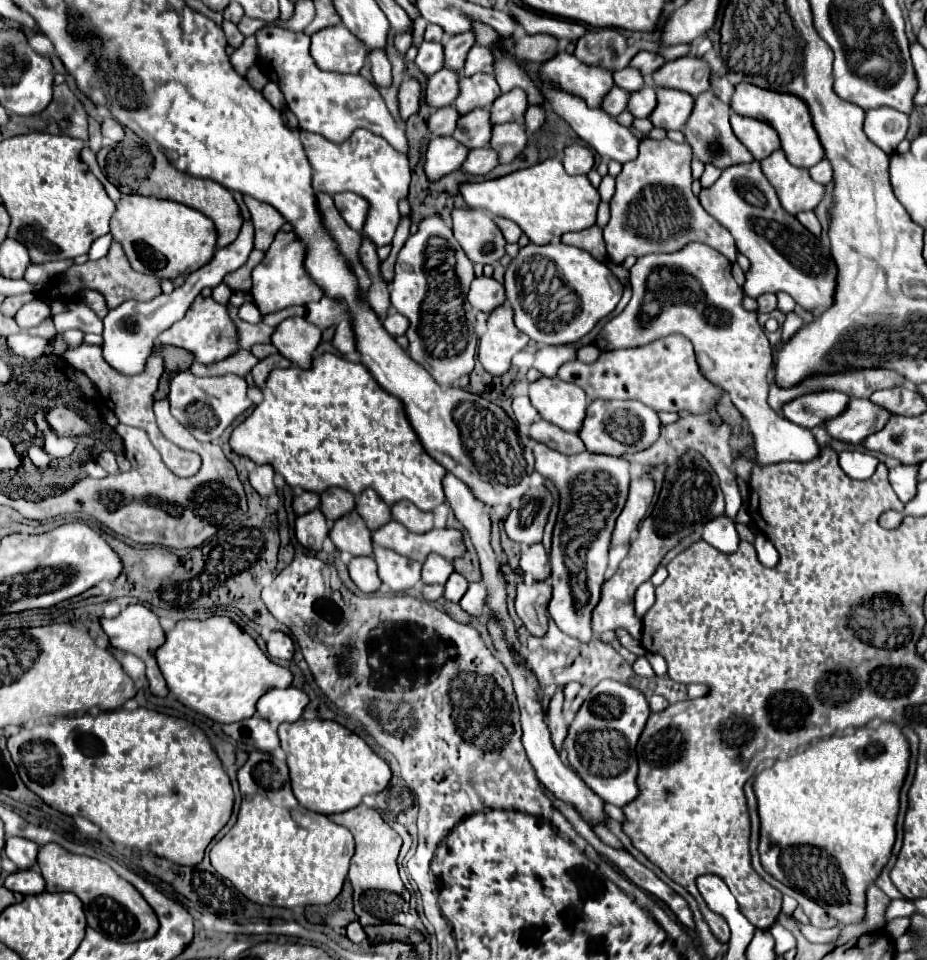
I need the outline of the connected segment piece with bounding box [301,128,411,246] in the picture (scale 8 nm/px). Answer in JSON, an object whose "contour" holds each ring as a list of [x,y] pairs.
{"contour":[[[357,128],[345,142],[335,144],[319,134],[313,132],[301,132],[301,142],[307,152],[307,158],[315,170],[313,174],[313,190],[315,192],[355,192],[371,202],[371,212],[367,216],[363,234],[375,244],[385,246],[391,244],[397,222],[401,218],[399,214],[399,200],[407,196],[409,182],[411,182],[411,168],[405,154],[399,154],[385,138],[365,130]]]}

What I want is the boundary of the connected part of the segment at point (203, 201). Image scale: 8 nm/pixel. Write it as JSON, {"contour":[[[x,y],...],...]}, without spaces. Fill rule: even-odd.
{"contour":[[[129,138],[115,144],[113,148],[101,148],[97,152],[97,162],[101,166],[101,172],[107,176],[107,180],[121,194],[139,194],[139,196],[165,198],[165,200],[181,202],[185,206],[191,206],[191,208],[203,212],[217,226],[217,234],[219,234],[217,248],[225,248],[237,238],[237,234],[241,230],[241,224],[243,224],[241,210],[239,210],[239,204],[235,202],[233,194],[227,188],[223,188],[221,184],[217,184],[213,180],[203,180],[203,178],[195,178],[191,174],[179,172],[175,166],[171,166],[171,162],[167,162],[167,158],[161,152],[153,154],[143,142],[129,140]]]}

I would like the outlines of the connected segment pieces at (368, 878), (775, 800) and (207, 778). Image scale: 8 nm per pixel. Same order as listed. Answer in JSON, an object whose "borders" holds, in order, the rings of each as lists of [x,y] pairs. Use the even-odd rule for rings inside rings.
{"borders":[[[[359,804],[357,808],[351,808],[341,814],[331,814],[329,816],[335,824],[345,826],[351,830],[357,850],[351,860],[349,868],[349,880],[353,884],[353,902],[355,902],[355,914],[359,916],[361,926],[369,924],[403,924],[403,926],[413,926],[413,916],[411,906],[409,906],[409,890],[405,888],[403,880],[399,878],[397,870],[397,856],[401,848],[401,836],[383,822],[377,810]]],[[[881,722],[877,728],[857,728],[853,734],[845,734],[845,736],[827,736],[817,740],[815,744],[807,746],[803,752],[797,752],[785,760],[777,760],[771,768],[765,768],[757,780],[755,780],[755,794],[757,794],[757,802],[759,802],[759,818],[761,818],[761,840],[759,840],[759,854],[761,854],[761,864],[763,868],[777,878],[779,882],[799,890],[801,894],[805,894],[807,898],[811,898],[813,902],[819,902],[819,906],[825,906],[827,914],[833,916],[837,922],[841,924],[855,924],[861,922],[865,918],[865,892],[867,888],[877,880],[877,876],[881,874],[883,866],[889,862],[893,844],[895,844],[895,822],[897,822],[897,814],[899,814],[899,792],[901,786],[905,782],[907,770],[909,770],[909,742],[905,738],[905,734],[901,732],[901,726],[895,722]]],[[[137,708],[101,712],[97,716],[57,718],[51,724],[23,728],[7,740],[7,748],[23,784],[45,804],[72,817],[81,833],[88,836],[88,821],[91,820],[113,842],[149,850],[177,864],[199,864],[205,848],[233,812],[229,776],[211,750],[205,732],[183,718],[165,716],[155,710]]]]}

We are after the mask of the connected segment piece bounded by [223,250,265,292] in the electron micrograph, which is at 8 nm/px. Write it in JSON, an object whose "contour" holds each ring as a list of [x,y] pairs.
{"contour":[[[253,250],[251,256],[249,256],[249,260],[247,260],[239,270],[227,274],[227,278],[225,278],[223,282],[225,282],[233,292],[237,292],[237,290],[249,292],[249,290],[251,290],[251,272],[253,272],[253,268],[263,260],[263,256],[265,256],[265,252]]]}

